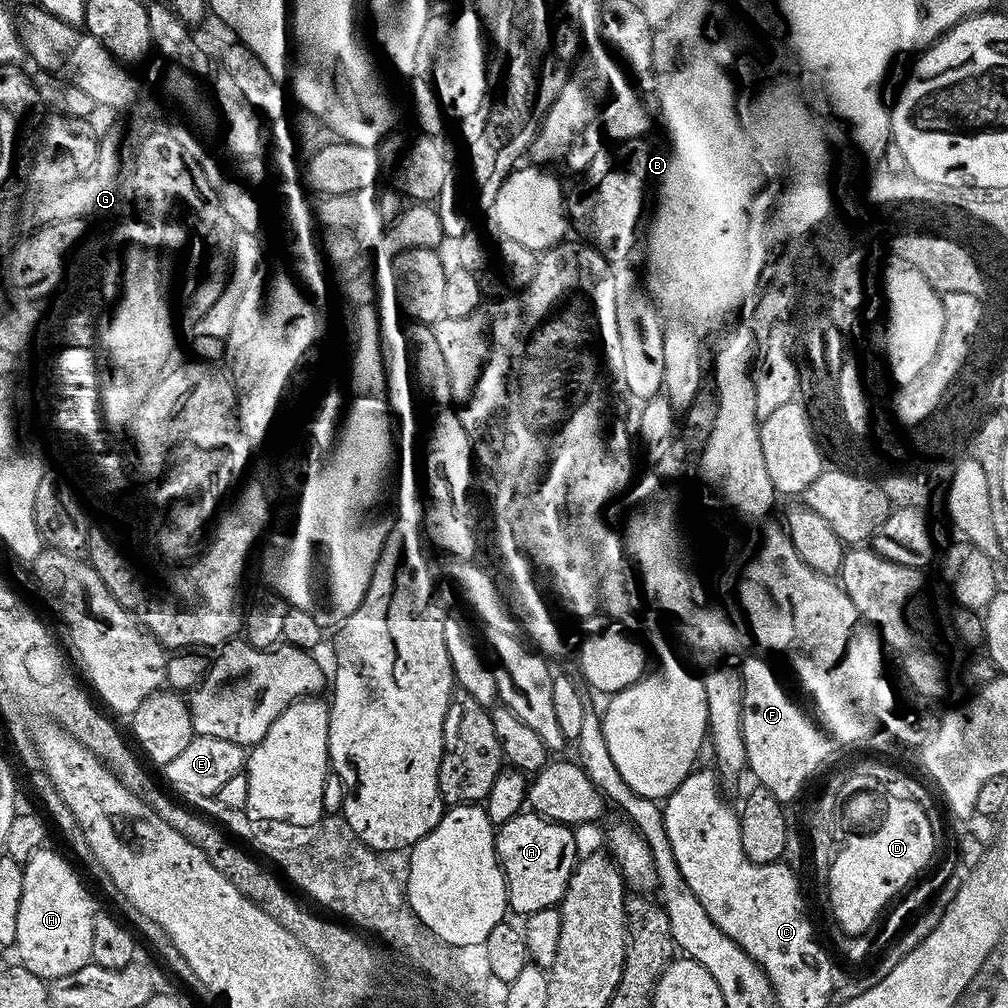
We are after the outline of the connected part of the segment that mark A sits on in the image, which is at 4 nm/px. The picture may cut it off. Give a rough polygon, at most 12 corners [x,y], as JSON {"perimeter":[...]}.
{"perimeter":[[522,810],[495,829],[509,909],[557,907],[572,828]]}

